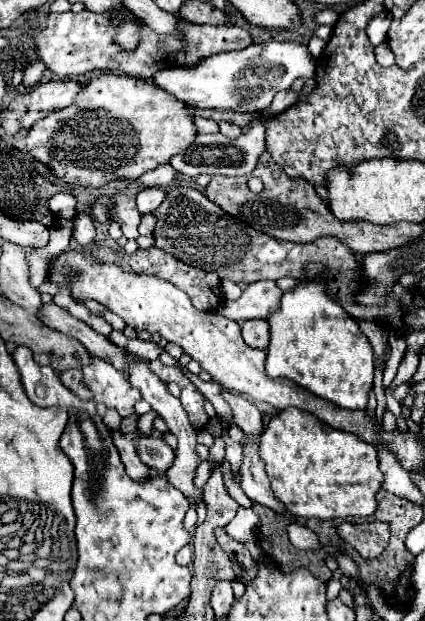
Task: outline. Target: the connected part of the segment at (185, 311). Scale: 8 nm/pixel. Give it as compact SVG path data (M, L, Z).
M64 251L58 253L50 261L48 283L56 283L58 287L68 287L74 299L96 299L106 305L110 311L120 315L128 327L134 331L160 331L166 341L172 341L184 349L192 359L196 359L204 371L212 375L214 381L224 385L230 391L248 395L252 401L266 401L278 411L286 407L298 407L316 415L320 421L330 425L332 429L350 431L358 437L364 437L368 443L376 443L376 423L366 411L348 411L338 405L312 395L290 379L272 379L266 373L266 353L260 349L252 349L244 345L240 337L240 325L220 313L204 313L198 311L184 291L176 289L172 283L160 281L158 277L136 275L132 271L124 271L122 267L106 261L92 259L82 251Z

